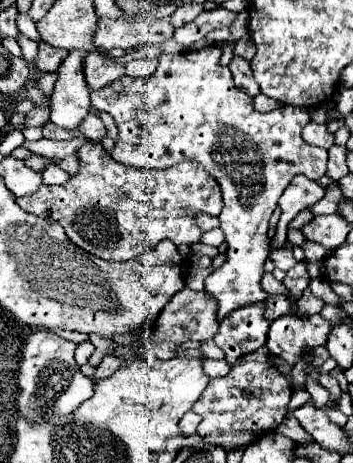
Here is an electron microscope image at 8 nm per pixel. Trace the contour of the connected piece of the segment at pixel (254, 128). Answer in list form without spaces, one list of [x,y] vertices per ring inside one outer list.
[[[217,45],[179,55],[161,55],[155,77],[133,79],[125,75],[119,81],[113,81],[111,85],[91,93],[93,107],[107,111],[119,127],[113,149],[113,159],[117,163],[149,171],[167,169],[187,159],[201,163],[219,181],[225,201],[219,219],[229,249],[225,263],[205,279],[205,291],[217,301],[217,321],[225,319],[239,307],[267,299],[267,293],[259,281],[265,273],[263,263],[271,247],[271,239],[267,235],[271,213],[275,211],[281,193],[295,175],[305,175],[307,179],[317,181],[327,171],[327,151],[321,147],[311,147],[301,139],[301,127],[311,121],[309,113],[291,105],[283,105],[269,113],[257,113],[249,101],[251,97],[233,85],[229,67],[223,67],[219,59],[221,49]]]

